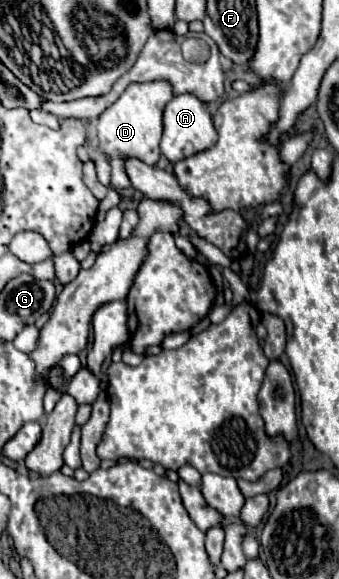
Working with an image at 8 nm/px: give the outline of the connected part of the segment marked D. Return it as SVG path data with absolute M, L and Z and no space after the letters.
M167 80L129 84L125 92L97 118L97 140L99 148L111 158L111 186L115 190L131 186L123 168L125 156L135 156L149 166L157 164L161 156L159 140L163 132L163 108L171 98L173 98L173 86Z

